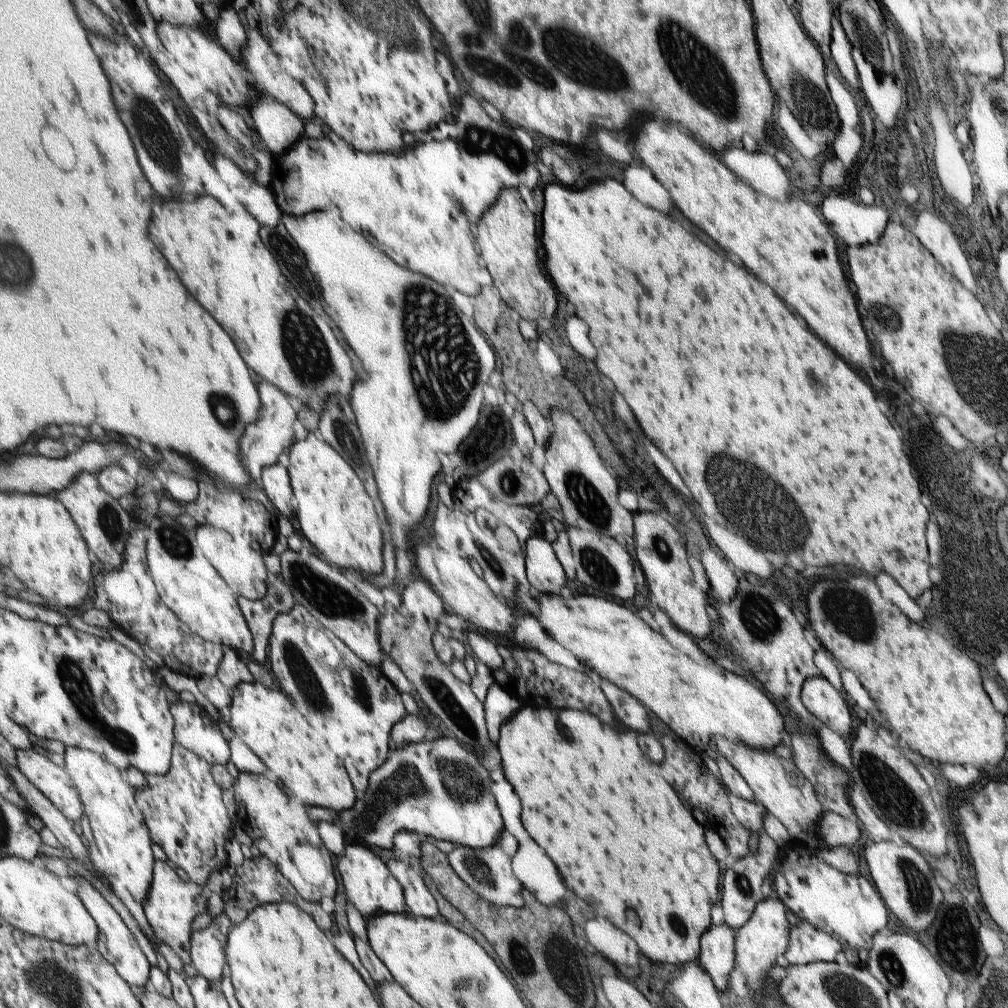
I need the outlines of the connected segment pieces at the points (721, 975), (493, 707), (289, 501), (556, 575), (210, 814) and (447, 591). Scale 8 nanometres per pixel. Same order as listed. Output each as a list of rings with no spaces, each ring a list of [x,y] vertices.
[[[729,924],[714,925],[702,938],[700,962],[718,990],[728,986],[728,974],[734,970],[734,932]]]
[[[498,683],[490,685],[485,698],[485,709],[487,715],[491,716],[490,740],[496,746],[499,741],[500,726],[514,716],[521,707],[521,702],[512,693],[507,693]]]
[[[278,463],[264,469],[264,489],[281,514],[295,520],[297,512],[296,491],[289,467]]]
[[[543,536],[530,537],[525,548],[525,571],[529,583],[544,594],[566,592],[566,574],[560,566],[552,545]]]
[[[176,743],[173,767],[167,775],[147,775],[148,784],[137,791],[137,799],[145,812],[153,839],[176,867],[182,868],[190,880],[206,885],[216,870],[230,866],[227,848],[233,839],[232,816],[224,804],[224,788],[214,778],[214,765],[199,754]]]
[[[430,541],[426,542],[426,546],[416,548],[416,566],[422,579],[428,581],[441,596],[446,612],[457,614],[472,626],[486,632],[494,632],[497,635],[512,632],[512,608],[500,598],[496,598],[492,589],[486,586],[487,582],[474,574],[474,570],[468,566],[468,558],[464,560],[464,557],[458,554],[448,554],[444,549],[440,550],[436,542]]]

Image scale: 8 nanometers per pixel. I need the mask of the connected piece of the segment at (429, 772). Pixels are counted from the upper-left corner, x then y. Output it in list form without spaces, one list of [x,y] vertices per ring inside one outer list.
[[[428,737],[421,743],[405,745],[402,750],[394,749],[386,762],[371,773],[365,799],[352,810],[339,813],[341,819],[336,823],[347,830],[348,839],[356,838],[358,844],[374,844],[388,850],[394,847],[394,837],[400,831],[434,836],[436,840],[448,840],[463,847],[489,849],[505,830],[495,796],[488,786],[491,782],[491,772],[479,761],[479,756],[473,750],[468,752],[457,738],[430,742]]]

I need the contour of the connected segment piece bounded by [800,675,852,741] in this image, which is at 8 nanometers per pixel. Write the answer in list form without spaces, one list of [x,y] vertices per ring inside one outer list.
[[[822,675],[807,678],[801,688],[801,701],[810,714],[814,714],[830,730],[850,741],[852,716],[842,694]]]

